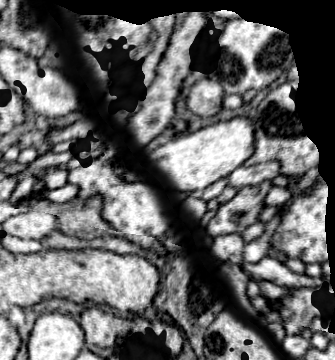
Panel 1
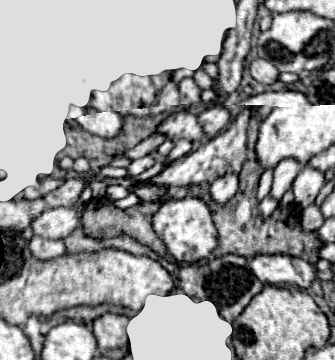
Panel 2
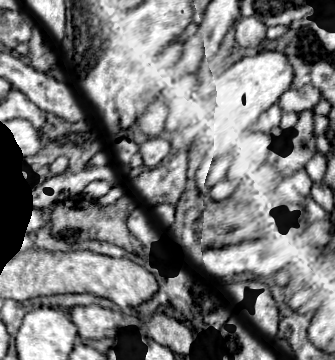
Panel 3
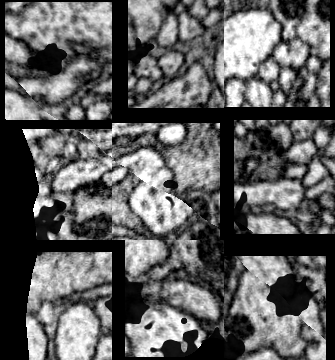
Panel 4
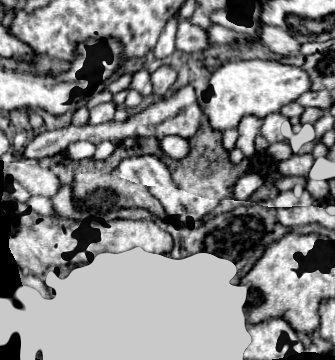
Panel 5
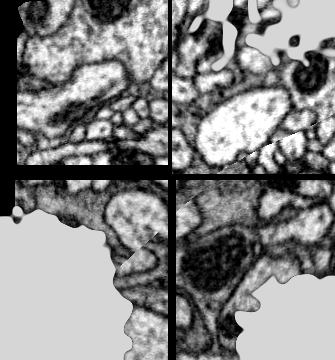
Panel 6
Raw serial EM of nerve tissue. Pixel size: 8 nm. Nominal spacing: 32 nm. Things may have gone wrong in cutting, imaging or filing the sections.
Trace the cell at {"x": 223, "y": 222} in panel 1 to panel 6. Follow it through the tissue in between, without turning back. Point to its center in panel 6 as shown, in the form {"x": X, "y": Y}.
{"x": 316, "y": 160}

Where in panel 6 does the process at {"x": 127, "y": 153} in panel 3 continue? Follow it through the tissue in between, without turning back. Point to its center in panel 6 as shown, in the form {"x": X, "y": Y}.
{"x": 141, "y": 106}

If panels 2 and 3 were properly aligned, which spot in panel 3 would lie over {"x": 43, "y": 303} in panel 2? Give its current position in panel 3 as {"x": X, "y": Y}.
{"x": 17, "y": 290}

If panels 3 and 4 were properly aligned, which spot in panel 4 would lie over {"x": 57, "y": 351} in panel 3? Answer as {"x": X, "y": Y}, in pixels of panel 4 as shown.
{"x": 88, "y": 345}

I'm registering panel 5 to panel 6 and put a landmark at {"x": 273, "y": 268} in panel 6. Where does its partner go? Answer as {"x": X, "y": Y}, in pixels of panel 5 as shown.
{"x": 302, "y": 244}

